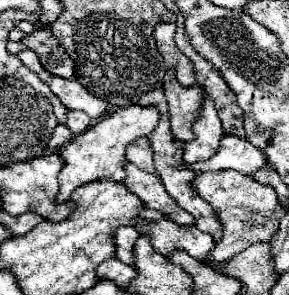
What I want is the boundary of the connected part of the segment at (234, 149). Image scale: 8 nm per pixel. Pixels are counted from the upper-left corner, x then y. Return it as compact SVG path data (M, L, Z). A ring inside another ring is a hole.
M226 135L222 139L222 145L214 157L192 163L192 165L186 163L186 167L196 173L234 169L248 177L250 177L250 173L256 173L256 169L262 169L264 165L266 165L266 157L264 157L264 153L260 153L260 149L256 149L246 139L232 137L232 135Z

